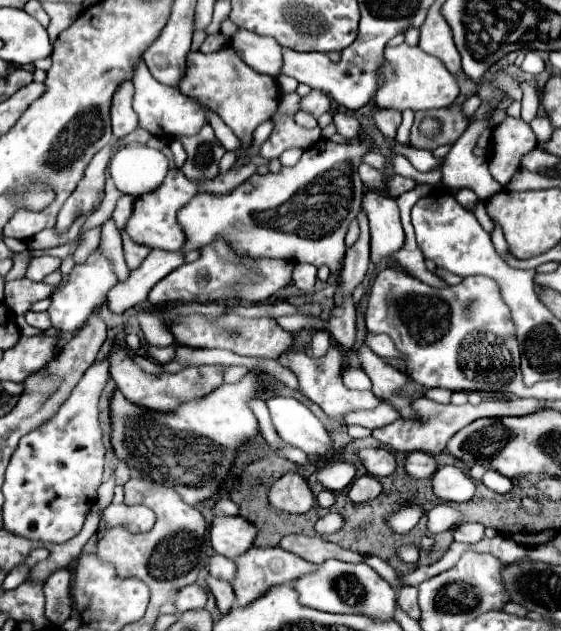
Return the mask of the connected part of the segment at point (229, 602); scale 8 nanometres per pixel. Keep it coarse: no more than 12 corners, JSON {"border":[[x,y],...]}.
{"border":[[205,577],[217,609],[225,613],[233,607],[231,583]]}

